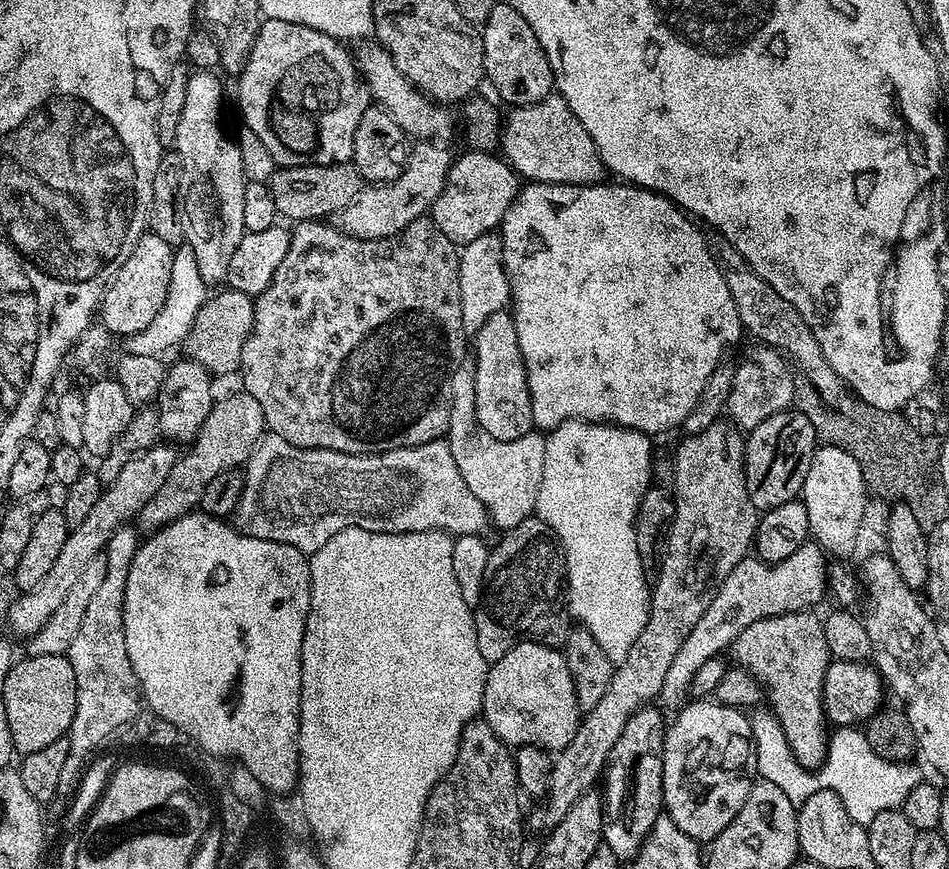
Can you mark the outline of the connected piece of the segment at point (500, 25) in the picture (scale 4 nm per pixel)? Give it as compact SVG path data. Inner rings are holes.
M497 2L482 26L480 37L484 47L484 75L487 83L492 83L493 90L508 103L508 106L537 104L539 100L553 95L554 77L550 62L546 58L546 50L542 50L542 42L538 42L538 34L530 30L530 22L526 22L526 18L522 18L522 14L514 10L514 6L506 2Z

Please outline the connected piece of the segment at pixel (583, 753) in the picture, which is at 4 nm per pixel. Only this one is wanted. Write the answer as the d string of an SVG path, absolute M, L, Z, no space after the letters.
M717 422L706 426L693 436L685 435L684 441L676 448L676 469L672 472L674 487L674 503L676 514L670 521L668 536L668 557L663 557L662 567L655 577L650 588L650 603L648 605L648 617L646 626L642 626L642 634L638 634L638 642L630 646L630 654L618 665L615 665L610 686L606 686L606 694L602 694L598 706L594 710L583 713L580 721L580 729L570 738L570 746L566 746L561 752L555 753L554 763L548 775L547 783L552 785L547 789L546 799L541 808L536 808L532 813L527 813L526 824L529 829L536 832L551 829L570 810L573 801L581 793L589 791L592 783L600 776L604 763L612 751L617 751L621 736L624 735L626 722L642 706L648 706L659 697L662 690L662 682L666 678L666 670L670 670L670 662L674 662L674 654L686 642L690 630L698 623L698 618L706 614L706 610L712 601L712 595L716 593L720 583L728 577L730 570L738 566L749 555L750 545L756 539L756 521L758 509L753 506L746 490L746 478L744 477L744 445L746 436L743 431L732 422Z

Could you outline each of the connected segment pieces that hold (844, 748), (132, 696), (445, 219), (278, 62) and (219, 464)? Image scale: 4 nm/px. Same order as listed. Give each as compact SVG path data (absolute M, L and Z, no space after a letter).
M756 710L751 713L751 741L754 745L754 768L760 772L767 783L778 786L786 798L799 806L804 800L820 789L836 792L842 806L848 811L850 818L863 826L868 825L878 814L891 808L899 809L904 803L906 794L921 783L922 776L912 762L900 762L878 758L874 750L870 750L870 742L863 731L852 726L840 726L831 733L828 742L828 756L818 770L809 770L794 758L782 728L778 726L771 711Z
M132 526L122 527L112 535L102 553L106 558L106 578L102 578L94 598L90 598L90 606L82 617L82 627L78 629L78 638L74 638L74 646L70 646L67 654L76 675L78 706L67 735L70 758L66 758L66 766L62 766L62 778L58 780L61 797L68 798L76 792L82 769L96 752L96 743L114 735L116 731L119 733L136 719L142 708L140 684L136 681L134 666L130 666L130 654L126 654L124 633L126 578L130 574L130 562L134 562L134 554L141 543L137 529Z
M468 150L465 156L457 155L453 159L442 194L438 194L431 206L430 218L452 244L469 244L474 242L474 238L487 236L499 229L506 210L510 210L516 201L521 187L521 177L517 176L507 160L492 152Z
M265 19L261 23L258 34L254 38L254 46L248 55L248 61L244 64L238 77L240 85L236 88L236 96L240 99L240 116L243 126L249 127L258 134L263 145L272 155L272 163L281 168L290 167L290 152L274 138L270 126L268 126L268 102L272 100L272 92L276 88L276 80L280 74L300 58L308 54L324 54L324 58L338 70L342 84L344 84L344 96L350 104L350 98L356 98L356 114L342 114L342 122L348 118L354 118L362 122L366 110L370 106L370 97L368 95L368 85L364 83L364 77L360 75L360 70L356 66L353 53L347 52L345 45L337 40L335 36L327 36L310 26L302 26L294 22L282 22L281 20Z
M237 390L233 396L224 396L221 400L219 397L213 403L210 414L206 414L206 422L202 422L195 440L187 445L188 453L176 459L174 470L170 470L166 482L162 482L158 494L154 494L154 498L150 498L150 502L146 502L146 506L142 506L136 515L135 527L141 533L151 534L187 516L199 505L206 486L218 474L231 472L247 464L265 432L262 406L258 406L257 400L249 392Z

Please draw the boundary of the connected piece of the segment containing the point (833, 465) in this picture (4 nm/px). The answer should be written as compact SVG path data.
M817 447L806 472L800 499L806 506L809 535L829 555L834 554L836 558L853 555L867 497L867 484L857 460L840 447Z

